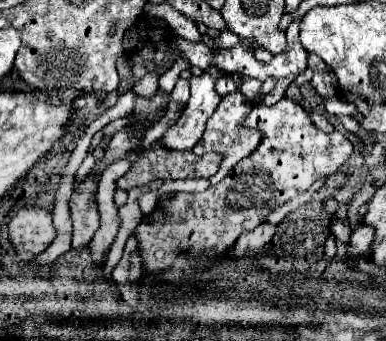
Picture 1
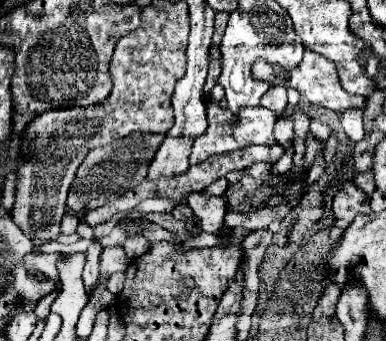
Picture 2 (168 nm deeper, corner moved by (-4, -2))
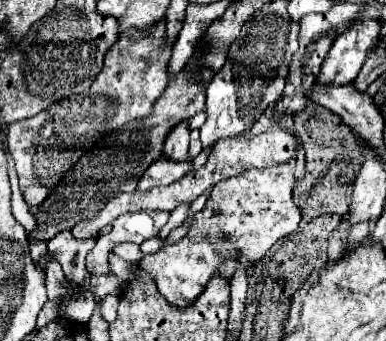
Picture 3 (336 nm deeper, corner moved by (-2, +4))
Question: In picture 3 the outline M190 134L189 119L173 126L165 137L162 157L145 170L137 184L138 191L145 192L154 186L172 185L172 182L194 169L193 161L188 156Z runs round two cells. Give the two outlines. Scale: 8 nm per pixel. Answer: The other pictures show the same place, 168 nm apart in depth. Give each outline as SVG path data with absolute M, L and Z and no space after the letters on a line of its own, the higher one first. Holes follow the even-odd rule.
M189 119L173 126L165 137L164 147L162 147L162 157L167 157L170 161L190 161L191 159L188 156L190 134Z
M160 157L145 170L137 184L137 190L145 192L154 186L172 185L172 182L185 176L191 169L194 169L192 160L170 161L167 157Z

